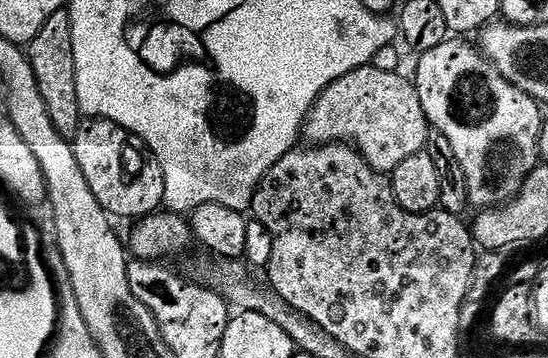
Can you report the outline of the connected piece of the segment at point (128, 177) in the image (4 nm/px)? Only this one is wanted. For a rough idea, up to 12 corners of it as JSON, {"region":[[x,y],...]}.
{"region":[[80,128],[81,171],[107,212],[151,216],[169,193],[138,133]]}

